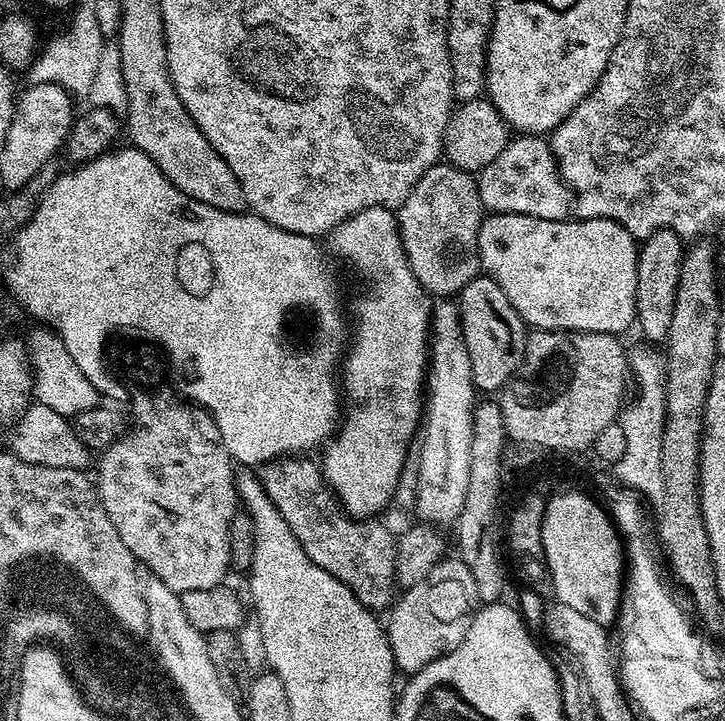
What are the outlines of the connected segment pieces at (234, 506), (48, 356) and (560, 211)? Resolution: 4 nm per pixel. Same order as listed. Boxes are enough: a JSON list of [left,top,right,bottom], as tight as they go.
[[98,399,238,592],[26,326,101,418],[478,135,574,220]]

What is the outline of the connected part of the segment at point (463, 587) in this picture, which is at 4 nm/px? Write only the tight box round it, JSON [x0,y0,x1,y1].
[386,558,481,674]

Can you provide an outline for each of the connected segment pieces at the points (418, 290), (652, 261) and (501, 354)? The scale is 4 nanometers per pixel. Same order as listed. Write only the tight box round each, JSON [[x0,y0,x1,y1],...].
[[322,208,433,518],[636,228,686,342],[458,274,530,393]]

